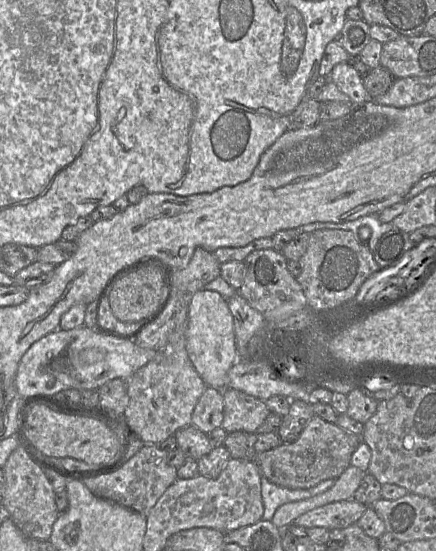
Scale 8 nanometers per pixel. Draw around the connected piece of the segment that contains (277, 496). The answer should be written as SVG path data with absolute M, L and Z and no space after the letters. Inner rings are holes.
M261 474L261 493L264 505L262 519L271 521L275 511L283 504L308 499L330 489L336 479L327 479L309 489L288 489L270 482Z

